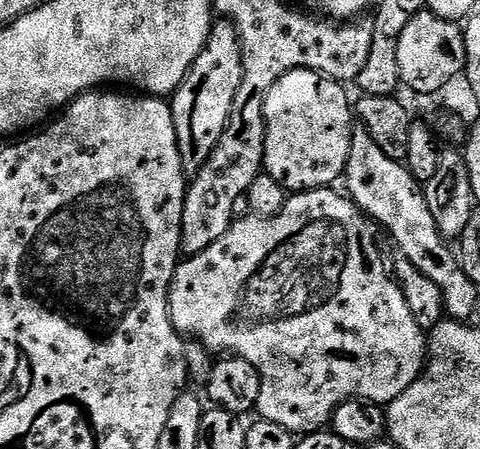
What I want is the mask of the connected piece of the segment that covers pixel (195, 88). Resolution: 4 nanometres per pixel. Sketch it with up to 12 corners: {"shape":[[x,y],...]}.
{"shape":[[214,21],[170,97],[181,166],[209,162],[233,110],[243,51]]}

